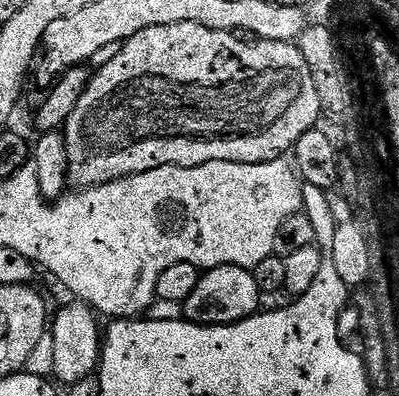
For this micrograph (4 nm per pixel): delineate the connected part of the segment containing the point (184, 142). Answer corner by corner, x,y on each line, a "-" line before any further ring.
176,23
168,27
148,27
140,31
140,35
132,35
132,39
122,42
116,59
112,59
112,63
104,63
104,67
96,70
91,76
84,95
80,95
80,103
76,103
72,115
68,115
64,126
64,136
68,147
69,184
79,190
92,189
96,185
112,183
125,177
140,175
144,171
152,171
156,167
169,165
196,167
213,161
259,165
265,161
277,161
285,158
293,150
300,135
315,128
322,116
320,91
316,87
316,79
312,79
308,59
304,59
297,44
289,41
259,41
257,39
249,41
233,33
200,27
200,23

